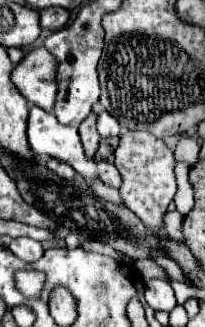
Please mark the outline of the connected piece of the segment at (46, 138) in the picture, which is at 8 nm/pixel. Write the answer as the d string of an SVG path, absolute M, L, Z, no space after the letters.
M32 105L32 107L30 107L30 115L28 115L26 135L28 135L28 145L30 145L30 149L32 149L36 155L56 157L56 159L60 159L60 161L72 165L72 167L76 169L76 173L80 173L86 181L92 181L94 177L100 177L106 185L110 185L110 187L120 187L120 175L118 175L118 169L114 167L114 163L102 161L102 163L96 165L94 159L86 159L84 149L82 149L82 143L80 143L78 129L76 129L76 127L70 127L70 125L58 123L58 119L56 119L52 113L46 113L46 111L42 111L40 107Z

